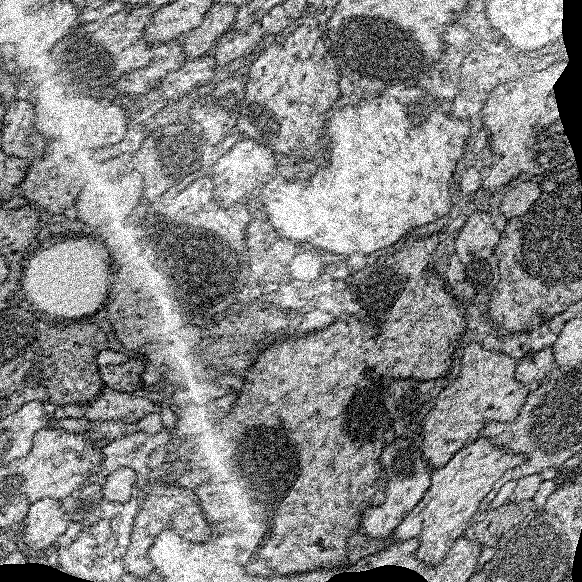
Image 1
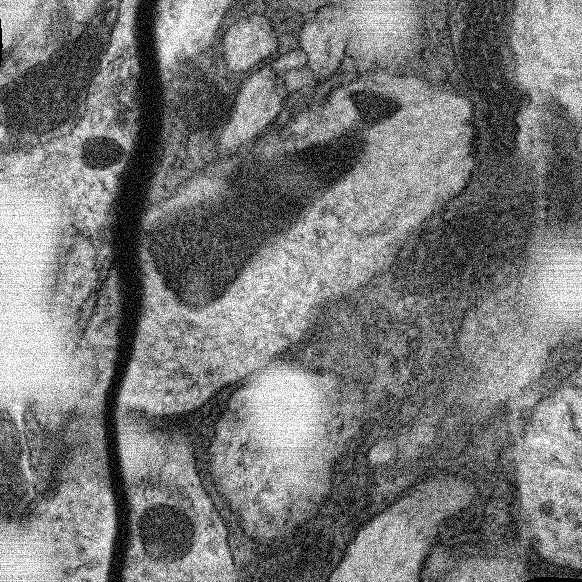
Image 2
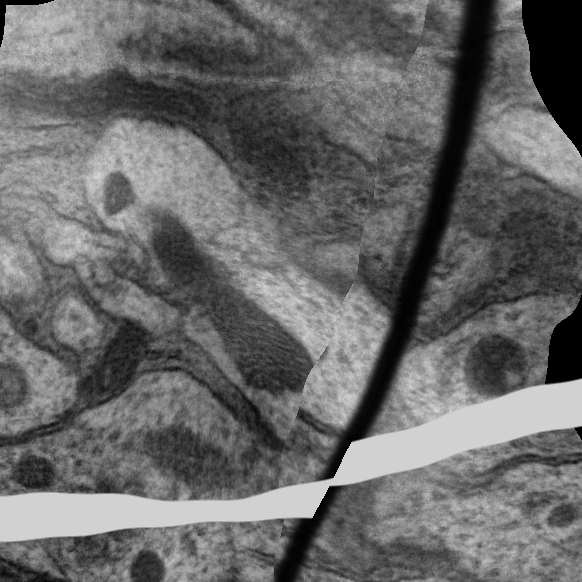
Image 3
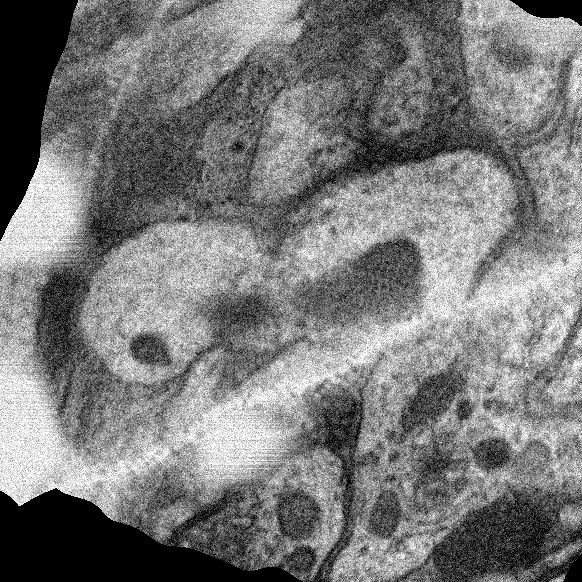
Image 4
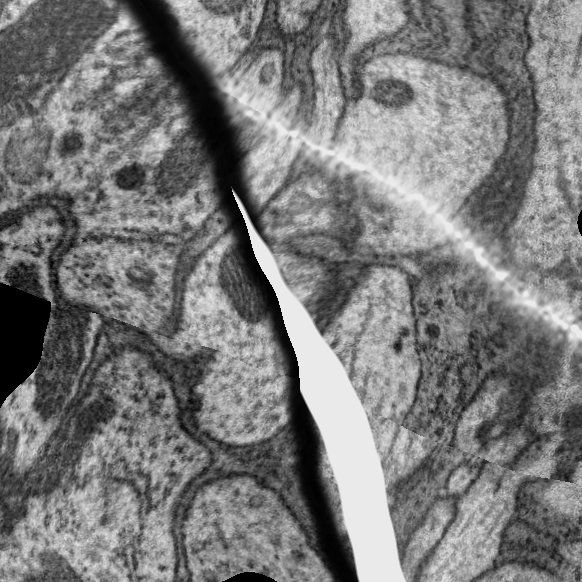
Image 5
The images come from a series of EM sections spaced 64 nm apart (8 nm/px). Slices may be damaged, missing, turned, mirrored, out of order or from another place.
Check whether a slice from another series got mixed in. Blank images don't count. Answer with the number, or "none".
1

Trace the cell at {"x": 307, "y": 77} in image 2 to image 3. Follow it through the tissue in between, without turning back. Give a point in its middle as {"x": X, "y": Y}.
{"x": 103, "y": 273}

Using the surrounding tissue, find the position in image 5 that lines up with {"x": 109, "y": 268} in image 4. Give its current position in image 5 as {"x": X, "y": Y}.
{"x": 480, "y": 161}

